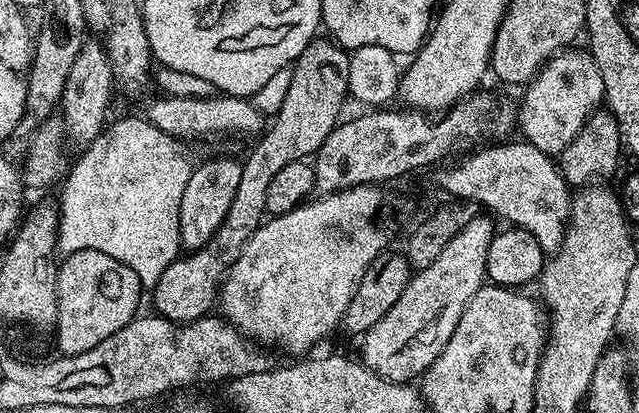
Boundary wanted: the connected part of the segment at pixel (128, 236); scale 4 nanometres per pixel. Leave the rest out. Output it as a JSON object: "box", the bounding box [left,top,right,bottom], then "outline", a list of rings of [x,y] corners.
{"box":[57,115,193,288],"outline":[[[131,115],[128,119],[108,122],[99,135],[82,148],[83,156],[74,160],[62,180],[63,192],[59,195],[57,210],[59,213],[59,246],[63,253],[97,249],[109,257],[117,257],[133,273],[137,273],[144,288],[154,288],[161,273],[181,254],[179,241],[179,210],[181,197],[185,194],[185,185],[193,163],[187,160],[183,152],[184,145],[178,138],[163,132],[146,117]]]}

